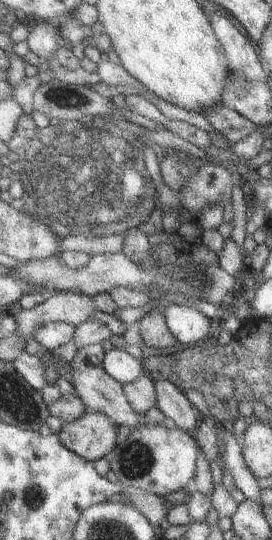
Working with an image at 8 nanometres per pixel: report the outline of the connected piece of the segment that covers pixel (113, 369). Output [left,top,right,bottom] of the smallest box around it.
[103,349,143,384]

